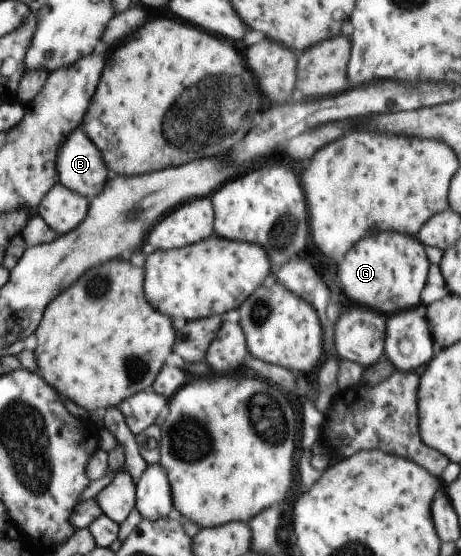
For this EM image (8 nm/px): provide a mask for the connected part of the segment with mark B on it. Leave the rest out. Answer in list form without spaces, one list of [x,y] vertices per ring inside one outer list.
[[[75,128],[57,152],[59,183],[88,200],[102,194],[101,190],[112,176],[101,152],[90,142],[82,128]]]

